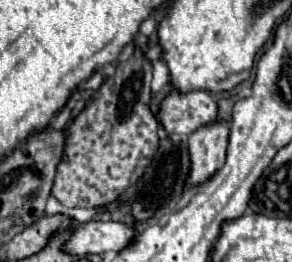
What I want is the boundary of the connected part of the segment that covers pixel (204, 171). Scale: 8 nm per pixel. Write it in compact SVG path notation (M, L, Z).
M223 121L205 125L189 135L191 169L189 181L185 181L187 187L205 183L209 177L213 177L213 173L217 173L217 169L221 169L221 165L225 163L227 141L229 129Z

